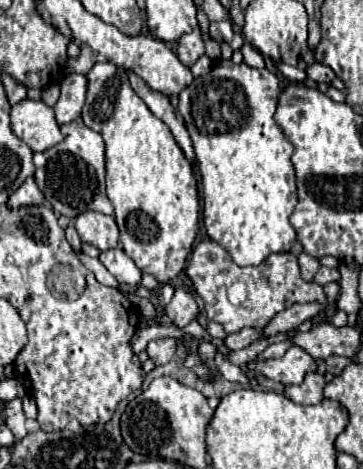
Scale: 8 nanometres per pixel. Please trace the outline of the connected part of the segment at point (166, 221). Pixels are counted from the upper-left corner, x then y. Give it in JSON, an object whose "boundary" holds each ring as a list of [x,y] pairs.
{"boundary":[[[111,62],[95,64],[87,74],[87,82],[87,102],[83,106],[81,118],[105,140],[107,196],[115,208],[123,250],[143,274],[151,274],[155,280],[165,284],[183,272],[187,256],[199,234],[199,192],[193,166],[185,158],[169,126],[159,120],[131,90],[123,68],[117,68]]]}

